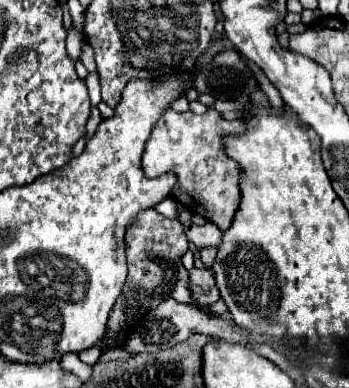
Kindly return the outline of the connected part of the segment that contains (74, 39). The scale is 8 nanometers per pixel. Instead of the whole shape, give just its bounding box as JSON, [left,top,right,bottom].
[67,27,81,61]

